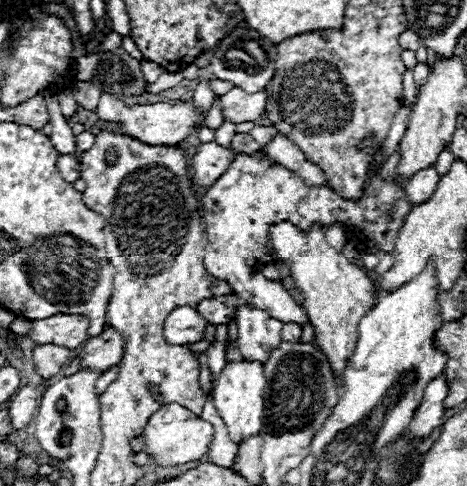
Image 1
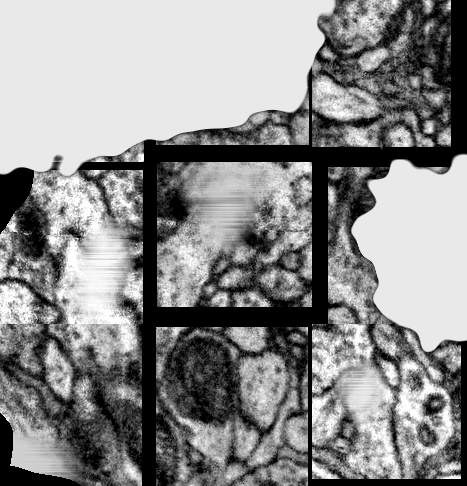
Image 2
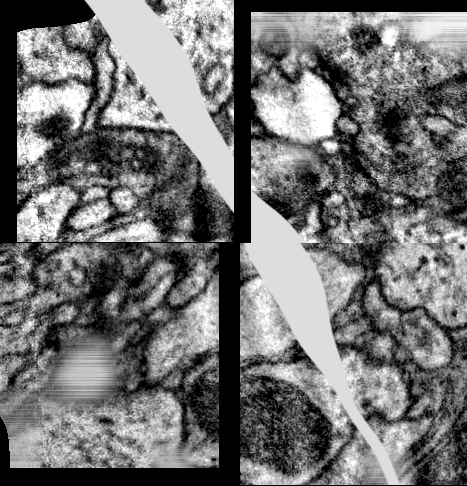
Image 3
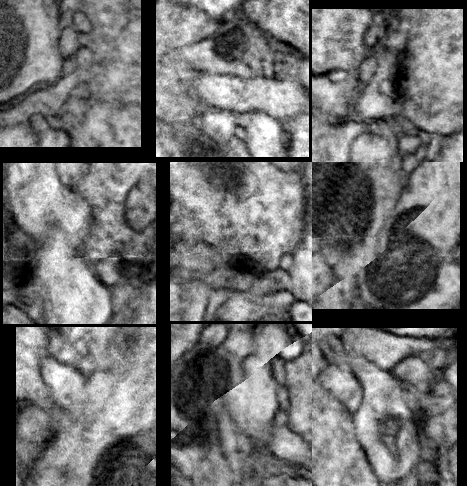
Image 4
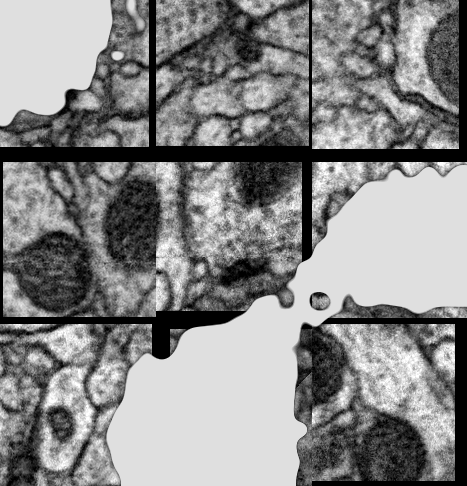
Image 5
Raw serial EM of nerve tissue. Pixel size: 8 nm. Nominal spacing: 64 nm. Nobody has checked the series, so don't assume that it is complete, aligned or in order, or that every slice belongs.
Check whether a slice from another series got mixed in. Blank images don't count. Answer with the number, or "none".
3

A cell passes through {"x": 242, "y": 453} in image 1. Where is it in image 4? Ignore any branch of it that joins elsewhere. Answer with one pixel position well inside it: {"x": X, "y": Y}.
{"x": 235, "y": 446}

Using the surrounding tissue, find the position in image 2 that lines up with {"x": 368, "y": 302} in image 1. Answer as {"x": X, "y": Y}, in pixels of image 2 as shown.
{"x": 134, "y": 288}

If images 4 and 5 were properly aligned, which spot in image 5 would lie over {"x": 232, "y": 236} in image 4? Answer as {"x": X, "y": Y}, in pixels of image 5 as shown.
{"x": 254, "y": 241}

